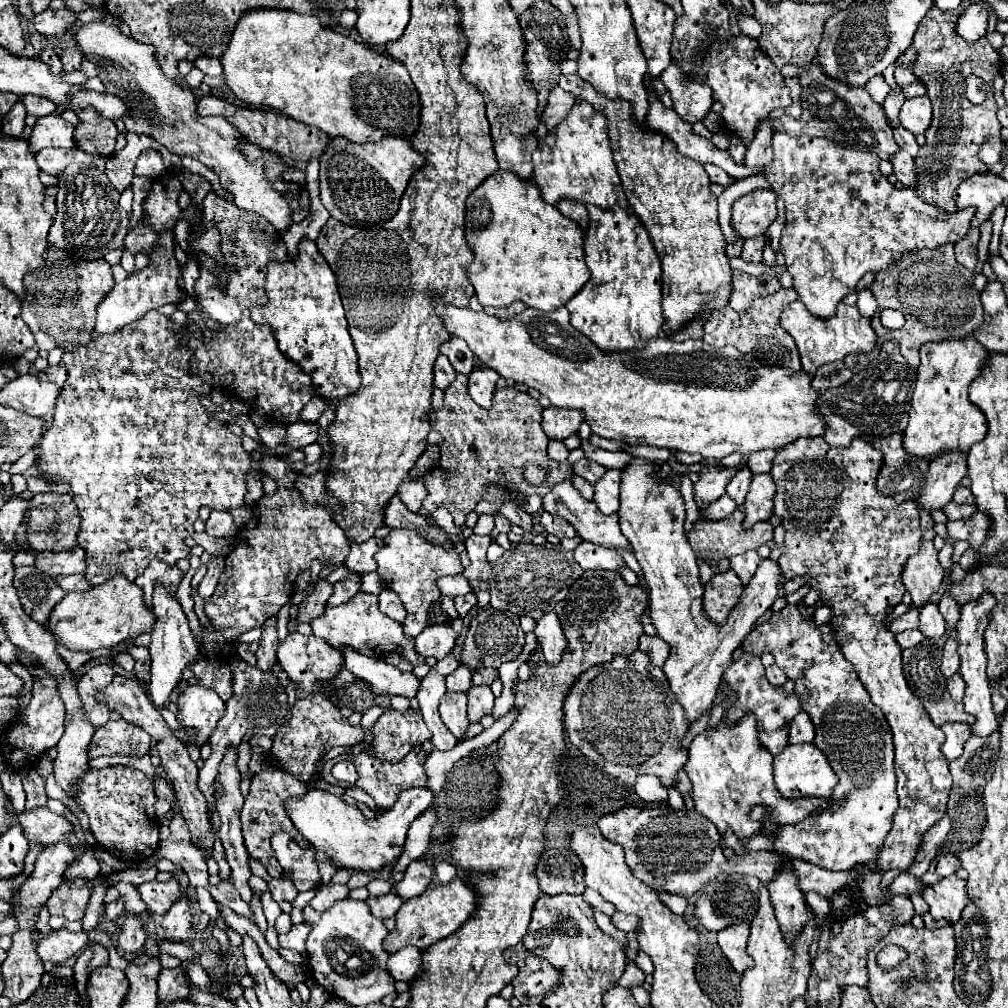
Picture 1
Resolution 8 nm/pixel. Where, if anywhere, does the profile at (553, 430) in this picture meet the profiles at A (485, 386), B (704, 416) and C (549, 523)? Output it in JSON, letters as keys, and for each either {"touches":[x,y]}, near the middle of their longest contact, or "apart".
{"A":"apart","B":{"touches":[571,408]},"C":"apart"}

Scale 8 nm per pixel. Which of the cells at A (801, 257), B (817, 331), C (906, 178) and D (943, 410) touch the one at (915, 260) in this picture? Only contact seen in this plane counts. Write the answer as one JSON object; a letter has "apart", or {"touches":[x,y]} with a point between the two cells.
{"A":{"touches":[913,252]},"B":{"touches":[872,326]},"C":"apart","D":{"touches":[937,341]}}

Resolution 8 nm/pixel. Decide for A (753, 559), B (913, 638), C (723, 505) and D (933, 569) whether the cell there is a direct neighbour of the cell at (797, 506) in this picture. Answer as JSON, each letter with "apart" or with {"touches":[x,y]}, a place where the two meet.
{"A":"apart","B":{"touches":[897,642]},"C":"apart","D":{"touches":[905,565]}}

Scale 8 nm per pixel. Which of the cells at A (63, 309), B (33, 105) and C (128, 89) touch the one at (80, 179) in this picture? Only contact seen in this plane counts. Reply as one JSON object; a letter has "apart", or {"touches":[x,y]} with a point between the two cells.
{"A":{"touches":[72,253]},"B":"apart","C":"apart"}

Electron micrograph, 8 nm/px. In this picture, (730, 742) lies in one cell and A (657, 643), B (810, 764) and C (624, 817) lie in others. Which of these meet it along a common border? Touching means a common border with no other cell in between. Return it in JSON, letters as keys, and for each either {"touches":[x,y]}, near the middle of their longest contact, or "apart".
{"A":"apart","B":{"touches":[783,794]},"C":{"touches":[709,820]}}

